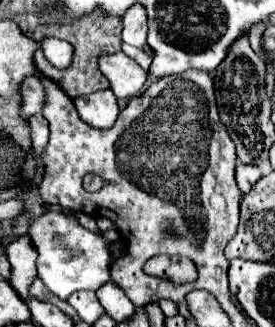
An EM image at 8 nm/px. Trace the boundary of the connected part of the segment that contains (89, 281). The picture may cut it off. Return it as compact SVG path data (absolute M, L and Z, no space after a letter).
M52 210L36 218L30 224L28 233L38 248L38 276L42 276L46 288L60 300L66 300L72 292L78 290L98 290L110 278L112 256L108 252L108 244L118 240L116 228L104 234L94 234L76 220Z

